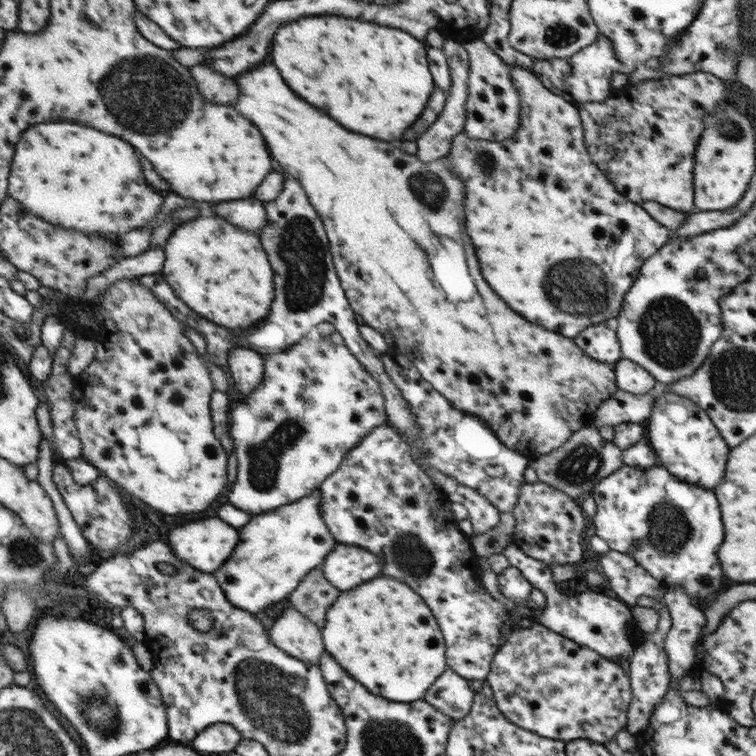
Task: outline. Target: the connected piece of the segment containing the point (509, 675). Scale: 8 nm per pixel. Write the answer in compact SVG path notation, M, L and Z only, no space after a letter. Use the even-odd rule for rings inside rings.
M540 623L531 627L516 628L507 636L506 642L494 655L492 668L486 678L493 690L493 698L497 707L514 724L538 733L538 736L550 737L554 740L588 739L598 743L606 743L615 738L614 734L627 728L629 708L633 700L632 681L628 674L610 659L594 652L546 628Z

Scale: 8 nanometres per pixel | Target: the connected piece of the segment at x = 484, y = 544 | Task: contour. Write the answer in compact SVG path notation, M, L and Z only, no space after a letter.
M500 512L500 520L494 528L484 534L473 536L474 550L479 557L492 557L493 554L502 553L513 542L512 536L516 524L515 516L510 512Z

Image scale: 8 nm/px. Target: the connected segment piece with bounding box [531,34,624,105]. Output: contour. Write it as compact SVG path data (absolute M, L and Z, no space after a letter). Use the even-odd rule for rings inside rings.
M601 34L596 43L589 44L570 58L533 59L531 71L540 79L544 88L569 101L573 100L572 102L578 105L585 102L600 102L614 94L611 85L613 76L623 68L617 59L612 41L605 34Z

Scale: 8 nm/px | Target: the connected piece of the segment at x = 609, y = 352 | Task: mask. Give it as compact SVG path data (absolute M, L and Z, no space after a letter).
M596 324L586 328L581 335L573 339L586 356L602 364L613 366L622 359L620 338L608 324Z

